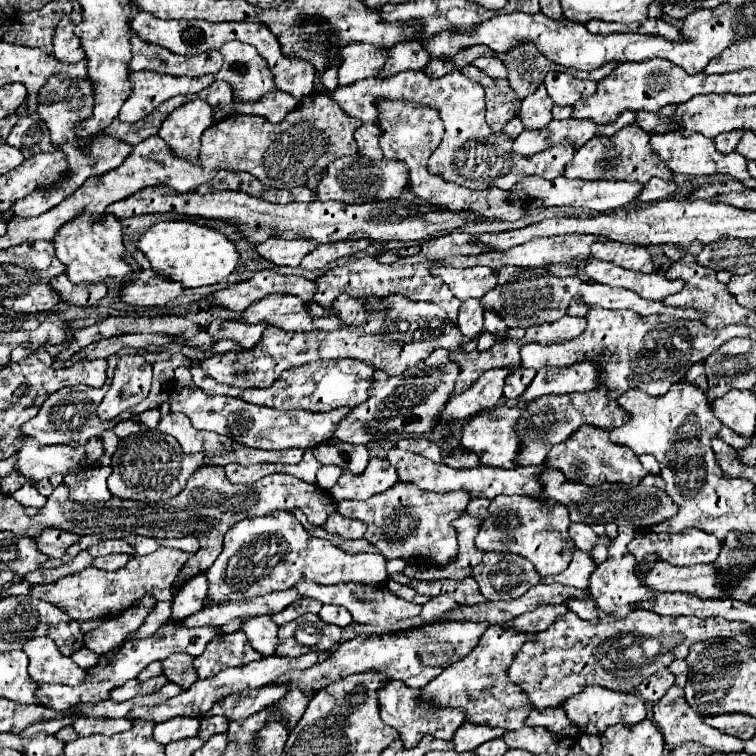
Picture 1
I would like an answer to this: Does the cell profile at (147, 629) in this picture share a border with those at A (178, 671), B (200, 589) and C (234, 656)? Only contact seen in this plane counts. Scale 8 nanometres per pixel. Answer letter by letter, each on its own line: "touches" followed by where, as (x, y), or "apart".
A: apart
B: touches (171, 609)
C: apart

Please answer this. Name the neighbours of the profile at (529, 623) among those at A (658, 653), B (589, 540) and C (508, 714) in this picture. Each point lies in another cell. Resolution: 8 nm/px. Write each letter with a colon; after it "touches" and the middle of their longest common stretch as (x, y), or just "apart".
A: touches (552, 624)
B: apart
C: touches (515, 630)

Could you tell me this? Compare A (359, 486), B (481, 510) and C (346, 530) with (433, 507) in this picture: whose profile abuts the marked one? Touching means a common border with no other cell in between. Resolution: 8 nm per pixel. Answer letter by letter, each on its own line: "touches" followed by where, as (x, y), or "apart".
A: touches (370, 496)
B: touches (466, 505)
C: touches (354, 518)

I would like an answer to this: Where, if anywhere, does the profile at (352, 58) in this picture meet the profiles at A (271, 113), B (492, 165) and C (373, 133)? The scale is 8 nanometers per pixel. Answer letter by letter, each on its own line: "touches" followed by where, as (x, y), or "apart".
A: apart
B: touches (358, 80)
C: apart

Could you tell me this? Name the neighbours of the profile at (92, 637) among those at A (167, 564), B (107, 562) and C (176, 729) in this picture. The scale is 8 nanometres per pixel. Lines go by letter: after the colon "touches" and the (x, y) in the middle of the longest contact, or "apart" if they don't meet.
A: touches (123, 611)
B: apart
C: apart

